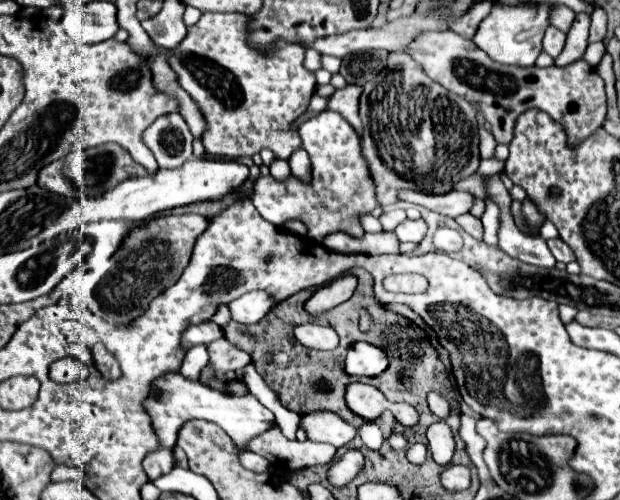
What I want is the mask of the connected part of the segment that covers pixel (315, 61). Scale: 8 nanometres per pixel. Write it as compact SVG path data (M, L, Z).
M308 49L306 51L306 69L318 71L322 67L322 55L316 49Z

